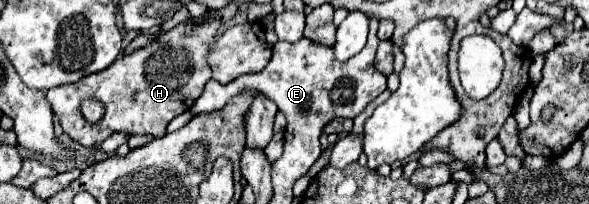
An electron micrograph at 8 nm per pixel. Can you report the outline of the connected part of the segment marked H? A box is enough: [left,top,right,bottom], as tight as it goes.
[46,20,218,148]

